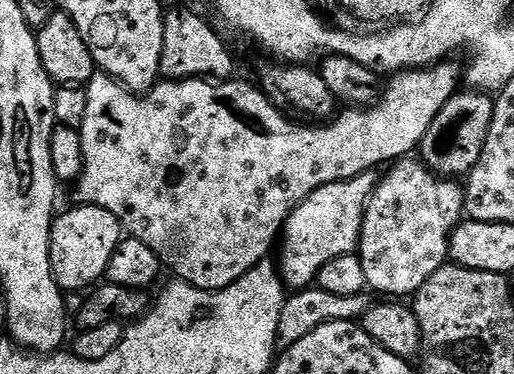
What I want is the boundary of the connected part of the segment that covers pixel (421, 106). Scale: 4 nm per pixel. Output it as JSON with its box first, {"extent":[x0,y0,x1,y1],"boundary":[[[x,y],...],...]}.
{"extent":[75,61,463,291],"boundary":[[[442,61],[440,63],[433,64],[432,67],[428,69],[418,69],[418,70],[403,70],[396,72],[392,76],[393,79],[384,84],[381,98],[373,104],[372,107],[367,107],[364,109],[345,109],[340,113],[334,114],[333,118],[329,120],[328,123],[324,125],[302,125],[300,123],[292,122],[287,116],[275,106],[271,100],[265,95],[264,91],[261,90],[260,86],[254,85],[253,87],[249,83],[237,83],[238,81],[210,81],[208,79],[171,79],[168,81],[158,82],[157,86],[150,89],[148,95],[134,95],[132,91],[129,91],[126,87],[121,86],[112,79],[111,76],[104,73],[94,74],[93,78],[89,80],[87,84],[87,117],[83,117],[83,125],[80,127],[81,133],[81,144],[83,145],[83,169],[81,170],[81,176],[77,178],[75,184],[75,190],[77,190],[78,204],[84,205],[86,207],[98,207],[99,209],[107,209],[107,213],[111,213],[116,217],[121,223],[122,228],[132,238],[143,241],[143,245],[147,245],[147,249],[151,249],[160,257],[162,264],[166,268],[169,267],[174,271],[176,278],[183,283],[189,283],[193,287],[197,287],[200,291],[218,291],[223,289],[227,285],[231,285],[235,281],[239,281],[239,277],[243,277],[243,273],[247,273],[255,265],[266,262],[269,250],[274,250],[275,244],[278,242],[279,236],[282,234],[287,217],[292,213],[292,211],[299,206],[299,204],[306,199],[311,193],[315,193],[315,189],[319,189],[323,185],[331,185],[332,183],[338,183],[339,181],[347,181],[351,177],[363,174],[364,171],[372,171],[374,169],[380,168],[380,163],[385,163],[384,165],[392,164],[398,159],[403,159],[412,156],[414,152],[420,148],[423,137],[427,137],[427,129],[431,129],[431,121],[435,121],[435,117],[439,113],[439,109],[443,109],[443,105],[447,105],[447,101],[452,95],[457,94],[459,90],[459,84],[463,79],[463,71],[459,66],[456,67],[453,61]]]}

